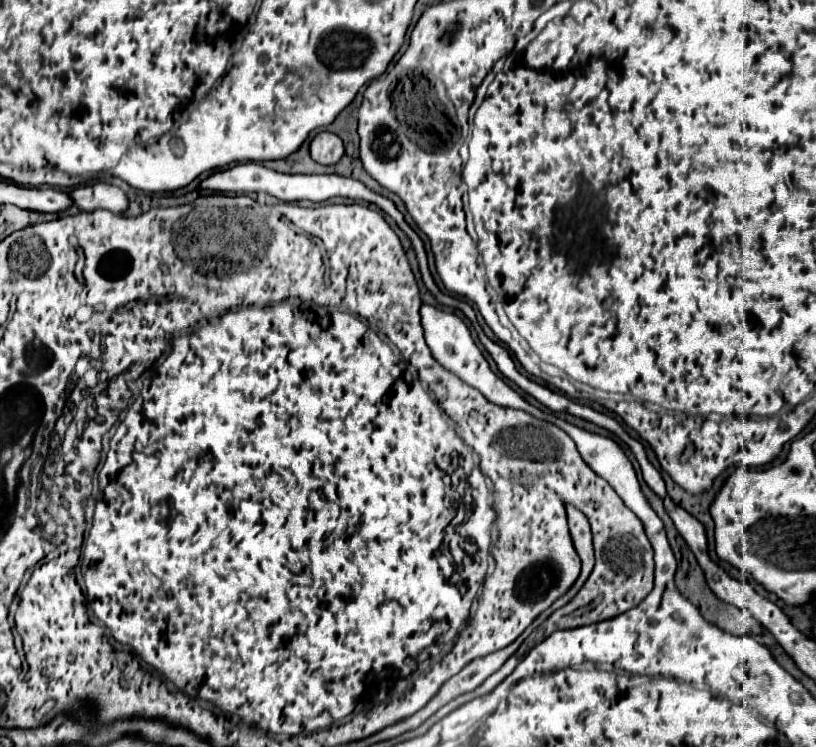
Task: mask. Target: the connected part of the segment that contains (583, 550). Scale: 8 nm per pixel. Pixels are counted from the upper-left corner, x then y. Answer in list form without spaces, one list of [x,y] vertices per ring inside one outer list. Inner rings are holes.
[[[565,505],[567,509],[567,517],[569,517],[569,531],[571,531],[571,537],[573,537],[573,543],[575,543],[575,549],[581,557],[581,575],[577,579],[577,583],[573,585],[573,589],[569,591],[571,595],[577,593],[581,589],[581,585],[587,581],[587,577],[591,575],[593,571],[593,545],[591,545],[591,529],[589,529],[589,521],[587,517],[573,505]]]

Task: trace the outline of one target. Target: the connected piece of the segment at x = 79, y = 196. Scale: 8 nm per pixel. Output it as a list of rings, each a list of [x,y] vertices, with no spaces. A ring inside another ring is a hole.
[[[93,183],[85,187],[77,187],[71,193],[71,201],[81,211],[95,211],[95,209],[107,209],[111,213],[123,213],[127,209],[127,197],[125,193],[109,183]]]

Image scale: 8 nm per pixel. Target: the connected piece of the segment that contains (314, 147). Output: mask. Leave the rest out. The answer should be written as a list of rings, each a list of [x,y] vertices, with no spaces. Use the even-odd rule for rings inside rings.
[[[321,131],[311,141],[311,159],[321,165],[335,165],[343,155],[343,143],[335,133]]]

